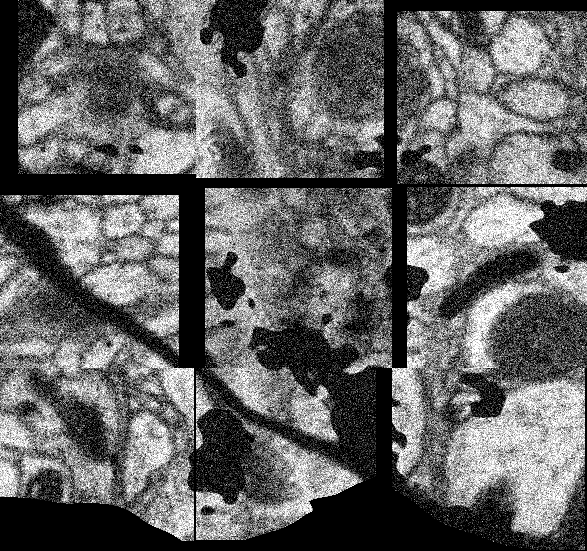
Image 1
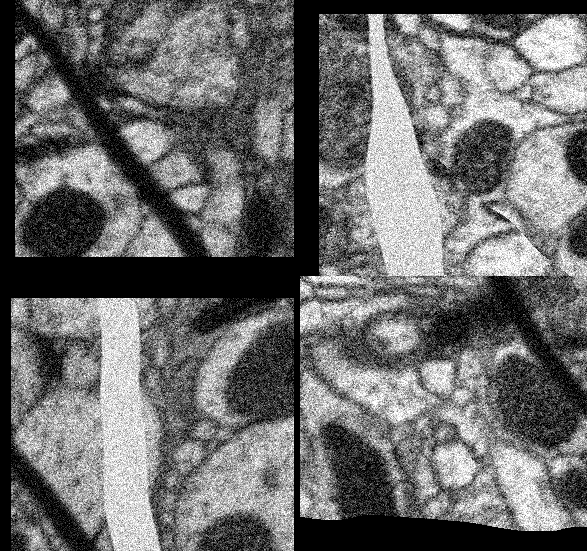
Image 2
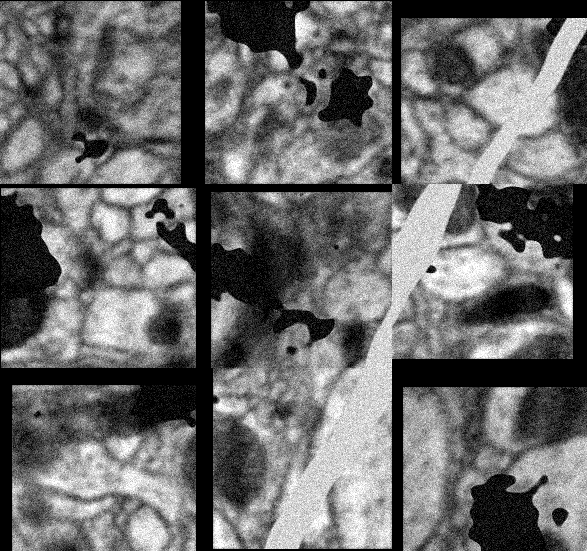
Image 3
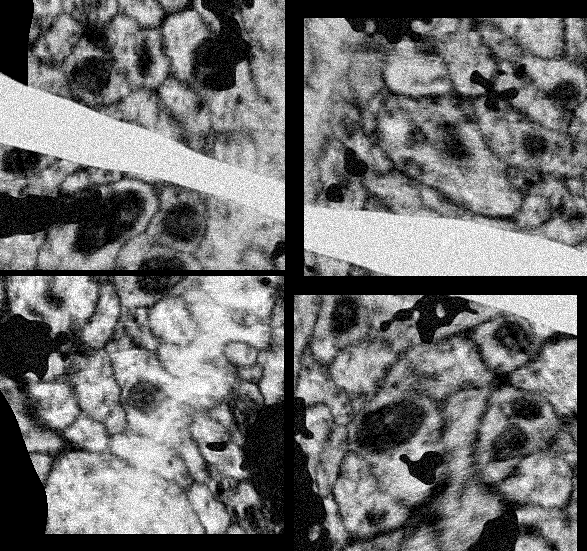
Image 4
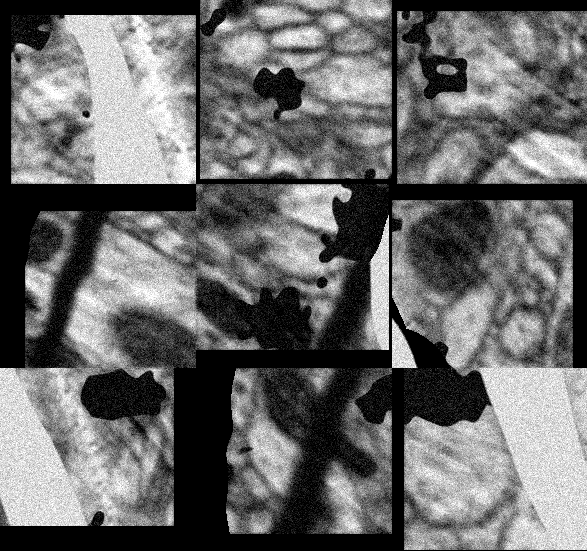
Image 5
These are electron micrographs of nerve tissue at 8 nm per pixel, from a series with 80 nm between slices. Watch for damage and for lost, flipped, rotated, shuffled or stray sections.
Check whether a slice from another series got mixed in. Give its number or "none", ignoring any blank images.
4

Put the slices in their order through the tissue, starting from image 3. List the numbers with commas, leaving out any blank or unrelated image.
3, 2, 5, 1

